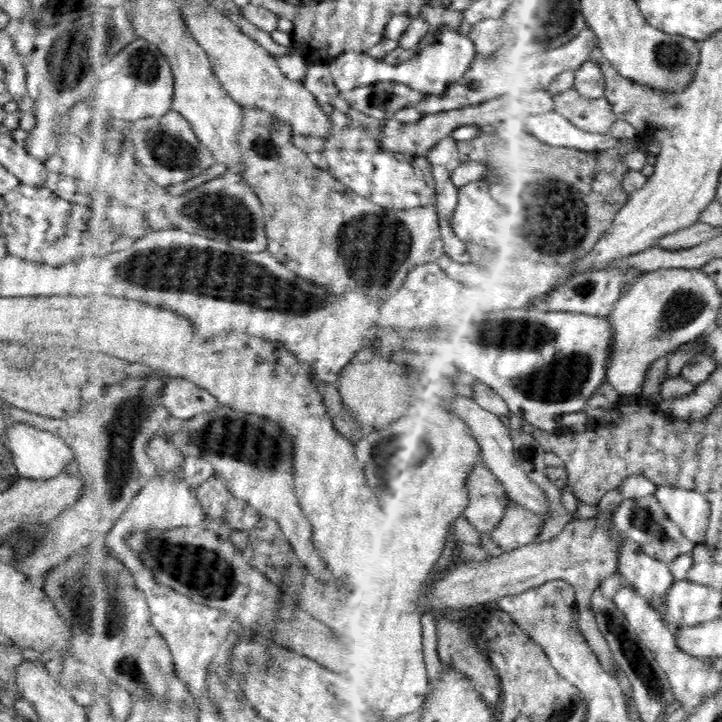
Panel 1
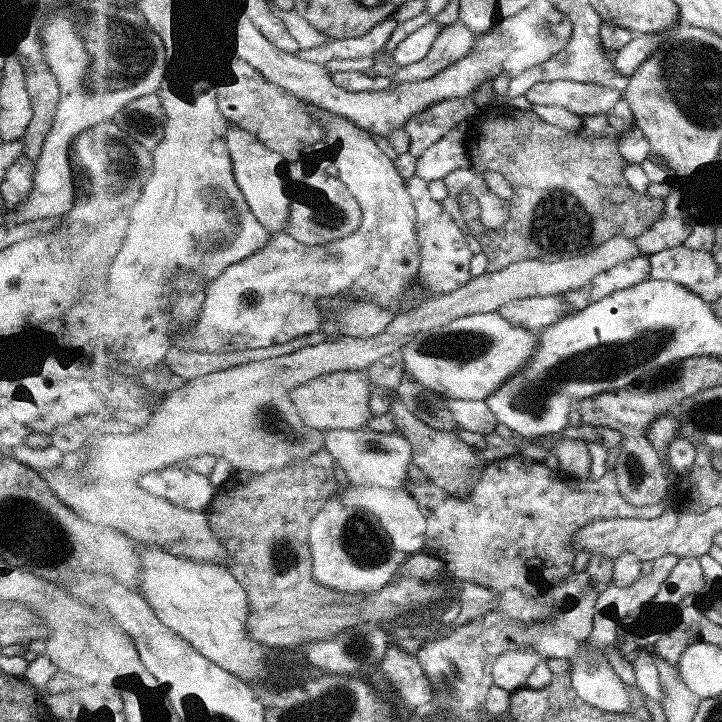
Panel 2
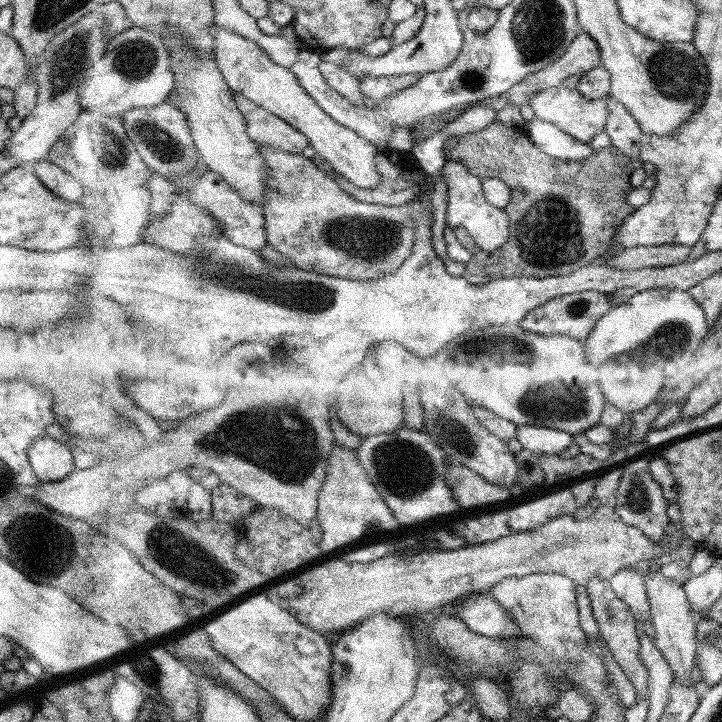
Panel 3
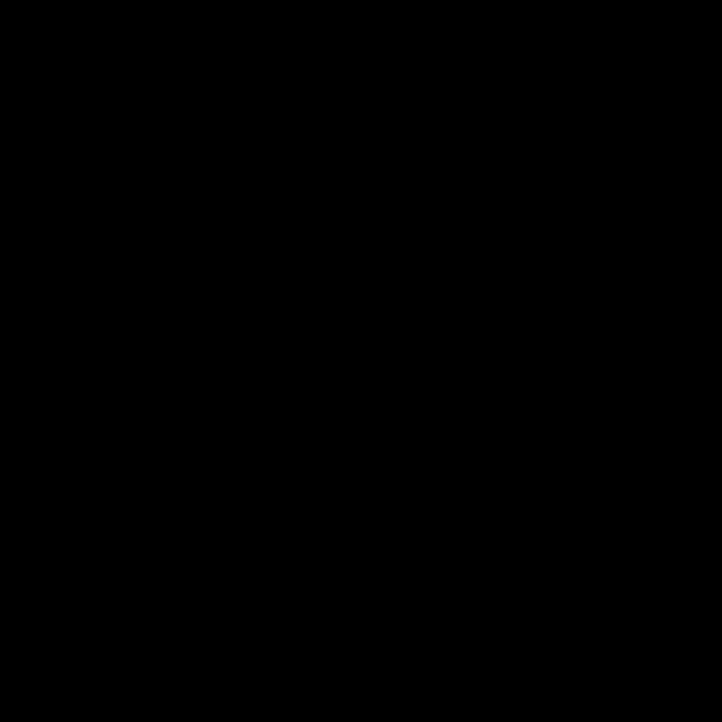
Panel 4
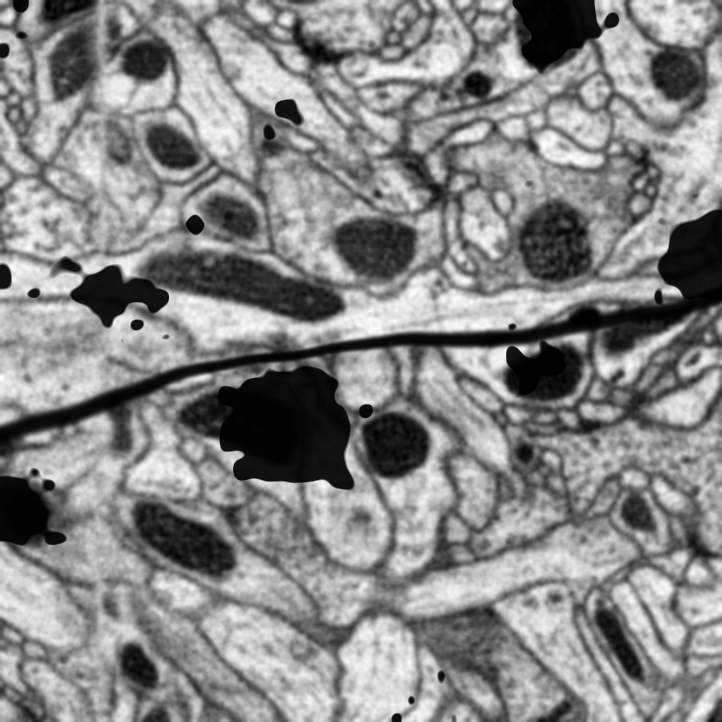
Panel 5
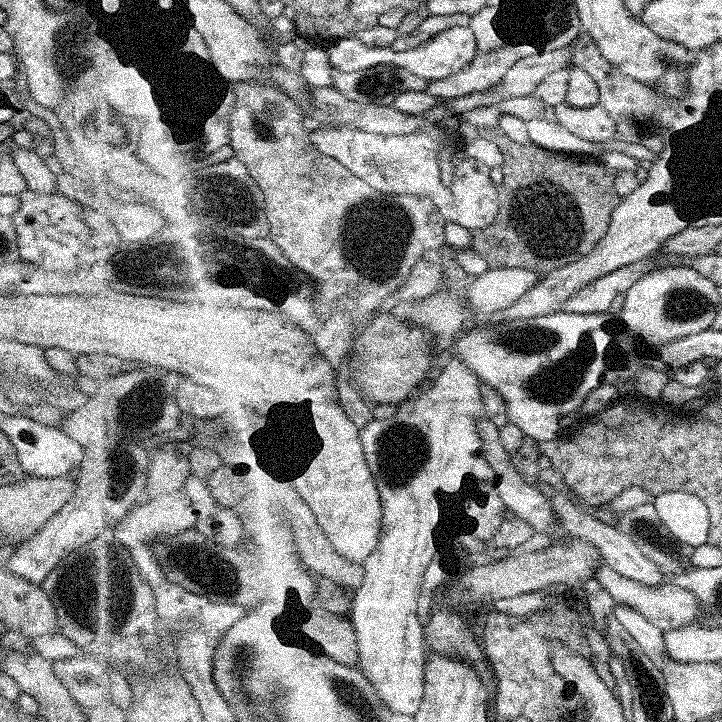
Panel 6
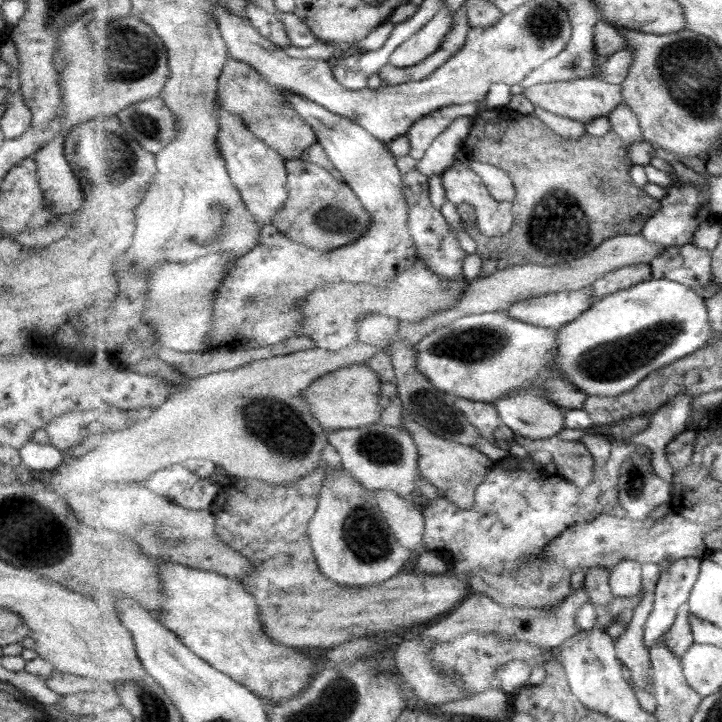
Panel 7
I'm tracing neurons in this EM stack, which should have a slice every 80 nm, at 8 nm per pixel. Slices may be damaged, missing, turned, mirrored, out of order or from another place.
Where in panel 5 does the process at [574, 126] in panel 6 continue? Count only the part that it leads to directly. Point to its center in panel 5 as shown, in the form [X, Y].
[594, 130]

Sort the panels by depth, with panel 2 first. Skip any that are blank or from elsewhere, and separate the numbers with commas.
2, 7, 3, 5, 1, 6

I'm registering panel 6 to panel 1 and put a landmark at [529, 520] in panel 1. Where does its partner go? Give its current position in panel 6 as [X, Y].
[525, 522]

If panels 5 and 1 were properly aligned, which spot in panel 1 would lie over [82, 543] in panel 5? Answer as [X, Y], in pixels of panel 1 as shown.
[82, 564]

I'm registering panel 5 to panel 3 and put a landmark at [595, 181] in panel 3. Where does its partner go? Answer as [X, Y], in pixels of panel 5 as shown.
[602, 187]

